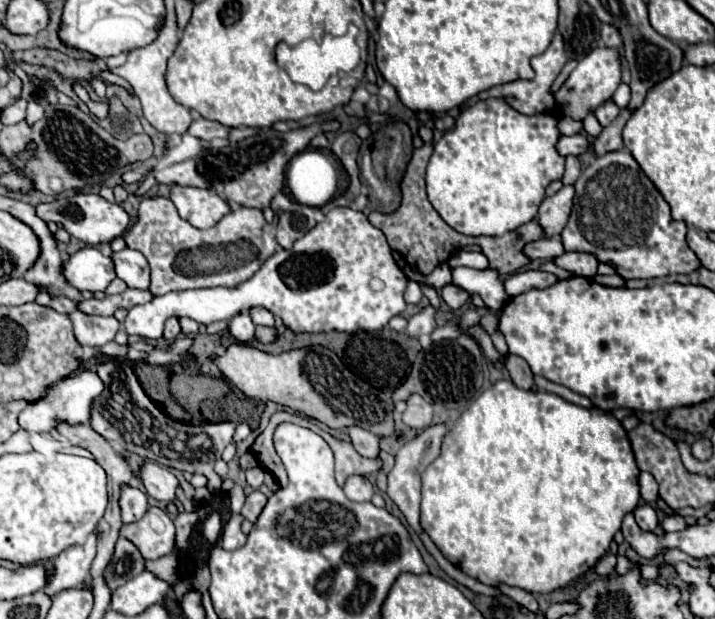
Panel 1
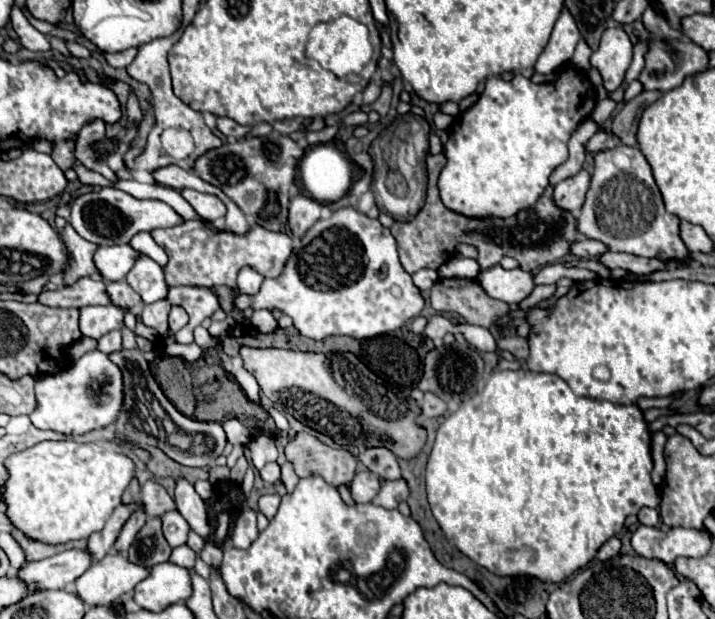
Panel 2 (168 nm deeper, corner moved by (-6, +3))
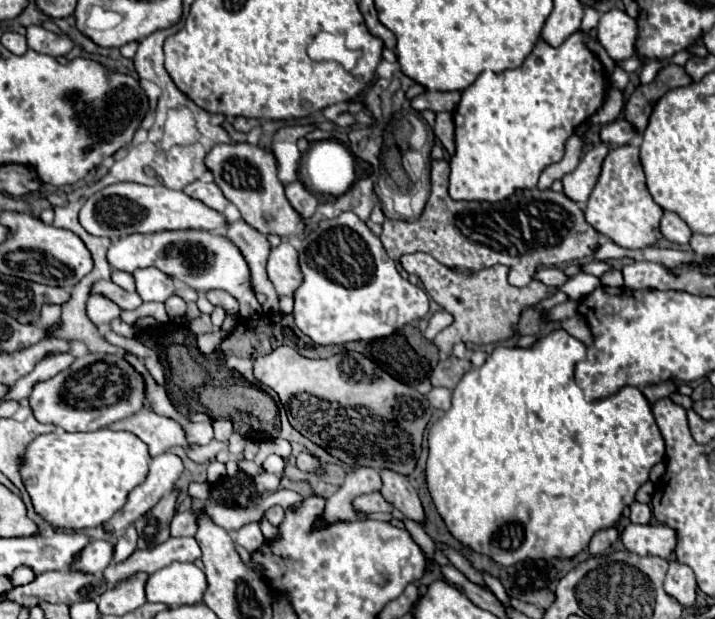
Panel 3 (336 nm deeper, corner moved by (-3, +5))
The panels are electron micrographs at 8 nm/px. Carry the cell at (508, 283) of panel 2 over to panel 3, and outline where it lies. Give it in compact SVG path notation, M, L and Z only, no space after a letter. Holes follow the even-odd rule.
M541 268L533 274L533 280L543 282L545 286L561 286L567 282L567 276L559 268Z

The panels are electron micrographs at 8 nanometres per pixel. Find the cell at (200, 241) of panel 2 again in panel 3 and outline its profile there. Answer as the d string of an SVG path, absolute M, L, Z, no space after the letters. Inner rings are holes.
M283 240L277 248L271 248L267 258L267 276L277 294L285 296L293 296L295 288L301 284L303 274L297 266L297 250L289 240Z

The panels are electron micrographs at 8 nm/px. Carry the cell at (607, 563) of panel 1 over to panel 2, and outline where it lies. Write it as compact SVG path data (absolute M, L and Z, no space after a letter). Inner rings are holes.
M610 538L600 550L598 550L598 554L596 554L596 558L598 560L602 560L602 562L606 562L606 560L610 560L610 558L614 558L616 554L620 552L620 538Z

